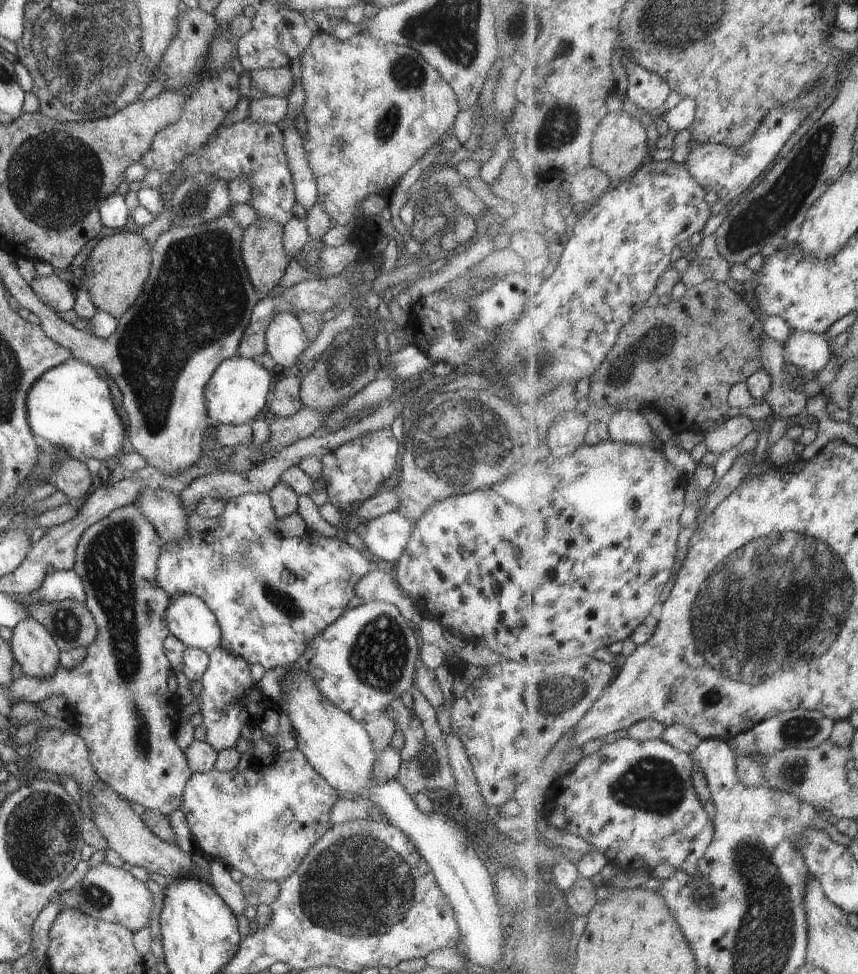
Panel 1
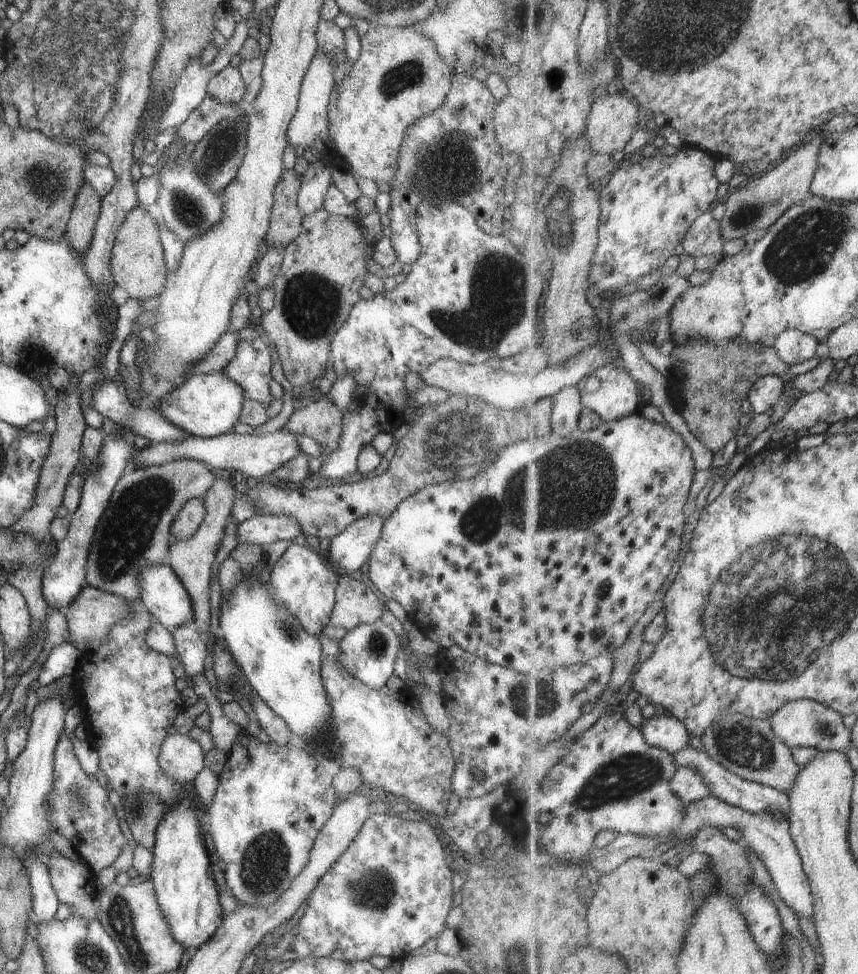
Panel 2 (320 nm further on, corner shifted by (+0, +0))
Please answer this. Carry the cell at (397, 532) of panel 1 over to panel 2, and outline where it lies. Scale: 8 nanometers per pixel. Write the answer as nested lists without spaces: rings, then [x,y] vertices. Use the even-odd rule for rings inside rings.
[[[377,515],[358,518],[329,543],[325,556],[337,574],[357,575],[379,538],[384,519]]]

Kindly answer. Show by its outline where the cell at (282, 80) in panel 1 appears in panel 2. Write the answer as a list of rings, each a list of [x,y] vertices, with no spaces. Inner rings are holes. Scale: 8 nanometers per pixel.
[[[230,65],[217,71],[206,84],[206,97],[221,104],[237,105],[245,92],[243,80],[237,71]]]

